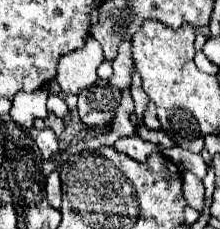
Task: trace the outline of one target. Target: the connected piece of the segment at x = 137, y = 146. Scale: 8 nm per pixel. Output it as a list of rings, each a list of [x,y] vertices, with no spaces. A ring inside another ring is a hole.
[[[131,135],[131,137],[117,139],[115,141],[115,149],[121,151],[121,153],[125,153],[125,155],[129,155],[129,157],[133,157],[133,159],[137,159],[137,161],[141,161],[141,163],[145,163],[147,157],[149,157],[149,153],[153,153],[153,151],[159,153],[161,151],[161,145],[155,145],[155,143],[143,141],[137,135]]]

